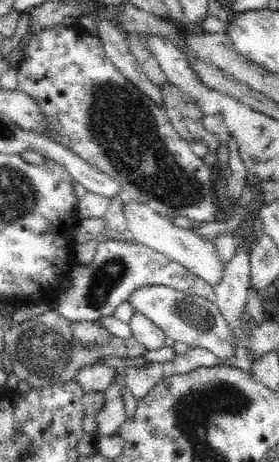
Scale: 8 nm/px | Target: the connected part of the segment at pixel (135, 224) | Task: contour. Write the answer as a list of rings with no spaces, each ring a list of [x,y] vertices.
[[[127,199],[124,205],[124,216],[135,241],[165,254],[171,261],[186,267],[191,274],[203,279],[209,285],[214,286],[223,279],[226,266],[221,262],[215,244],[207,236],[175,226],[166,216],[159,215],[149,205],[135,200]]]

